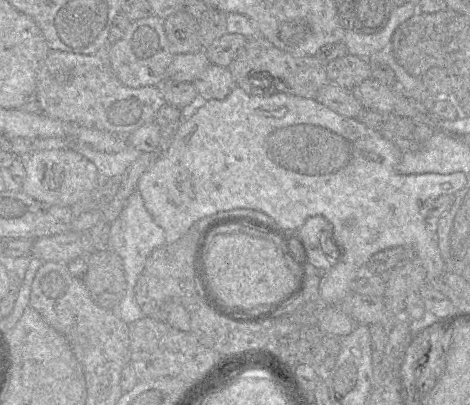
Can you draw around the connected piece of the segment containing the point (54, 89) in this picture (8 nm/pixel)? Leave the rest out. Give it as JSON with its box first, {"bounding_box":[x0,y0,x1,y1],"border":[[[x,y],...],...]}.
{"bounding_box":[35,46,166,135],"border":[[[109,46],[101,47],[94,54],[50,50],[37,75],[35,94],[41,105],[41,113],[50,118],[75,122],[119,135],[128,135],[142,125],[154,122],[156,113],[166,104],[161,88],[156,86],[131,88],[122,84],[112,70],[108,48]]]}

